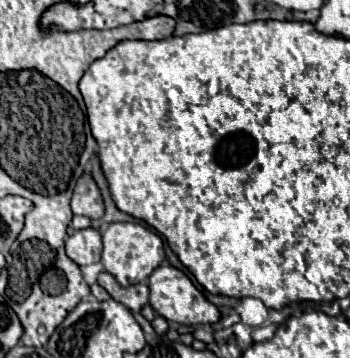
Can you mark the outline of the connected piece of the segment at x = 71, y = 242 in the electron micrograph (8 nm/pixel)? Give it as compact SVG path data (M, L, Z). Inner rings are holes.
M93 228L79 230L65 240L65 252L77 266L101 260L101 234Z

